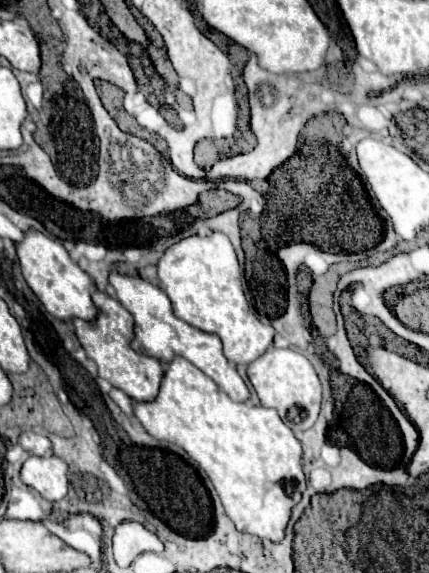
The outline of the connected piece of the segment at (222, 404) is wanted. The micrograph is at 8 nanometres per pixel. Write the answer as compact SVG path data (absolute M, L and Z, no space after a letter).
M176 357L164 373L158 397L152 403L136 403L134 413L152 437L182 447L196 463L200 463L200 467L214 483L226 515L234 521L238 531L270 539L274 543L280 543L284 539L292 507L306 491L306 479L300 463L302 445L274 409L232 401L224 391L216 387L210 377L206 377L190 361Z

